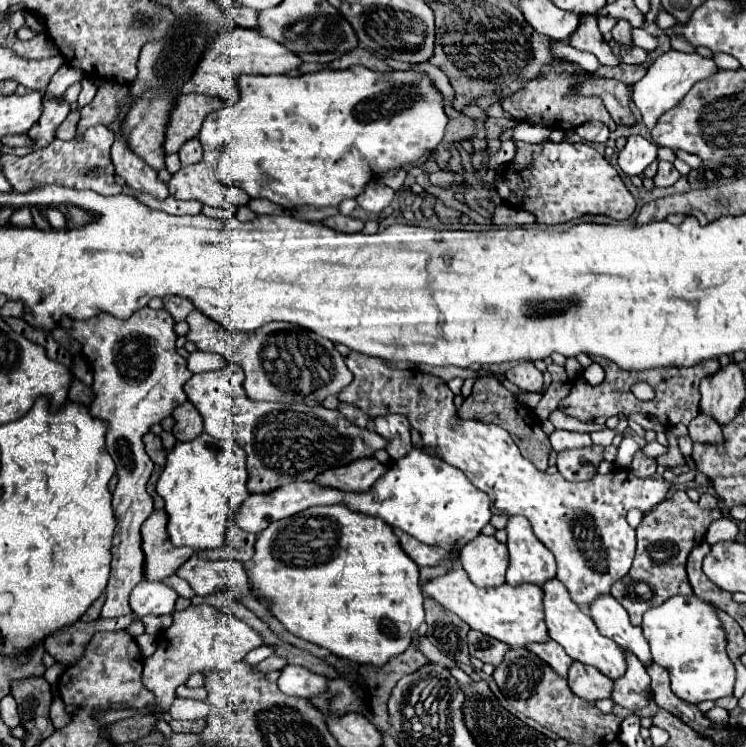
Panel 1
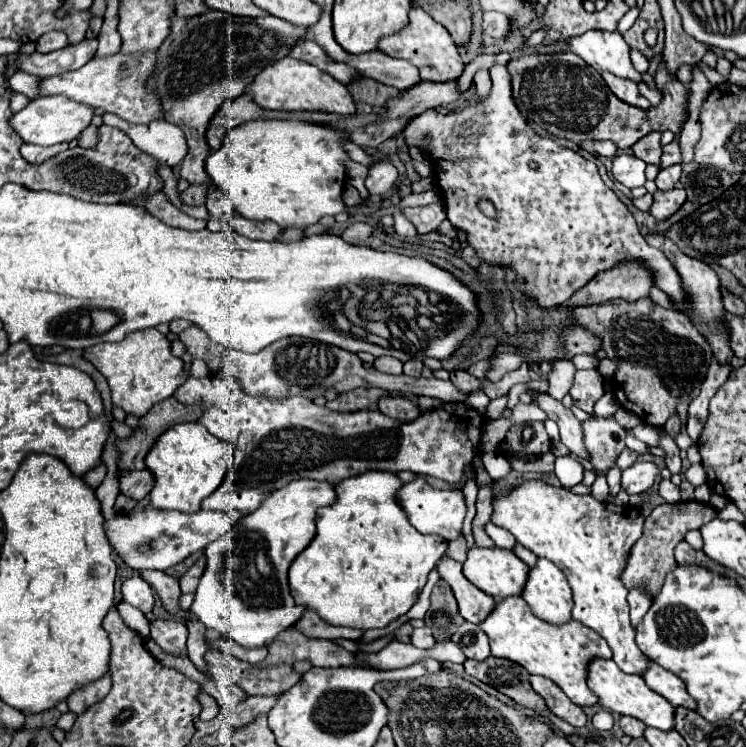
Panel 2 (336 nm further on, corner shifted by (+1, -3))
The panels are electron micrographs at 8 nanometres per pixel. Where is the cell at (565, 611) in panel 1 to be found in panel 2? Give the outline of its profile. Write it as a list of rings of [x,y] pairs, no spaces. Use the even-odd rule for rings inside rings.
[[[594,658],[588,662],[588,676],[586,676],[588,688],[596,694],[598,702],[604,708],[610,708],[616,714],[626,714],[642,720],[646,726],[654,726],[660,730],[670,730],[674,726],[674,706],[664,700],[662,696],[654,694],[642,676],[638,674],[626,674],[622,672],[614,660],[604,660],[604,658]]]

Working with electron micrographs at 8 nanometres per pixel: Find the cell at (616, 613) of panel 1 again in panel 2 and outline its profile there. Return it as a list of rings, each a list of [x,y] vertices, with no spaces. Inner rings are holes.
[[[648,658],[648,666],[646,666],[646,672],[642,674],[642,678],[648,684],[648,688],[652,688],[660,696],[664,696],[672,706],[684,706],[684,708],[694,710],[694,698],[686,692],[684,682],[676,674],[658,666],[654,660]]]

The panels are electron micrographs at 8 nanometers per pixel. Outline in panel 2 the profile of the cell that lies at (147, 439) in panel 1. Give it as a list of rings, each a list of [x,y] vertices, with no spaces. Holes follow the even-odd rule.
[[[146,468],[144,470],[126,470],[120,476],[120,488],[122,488],[122,494],[126,494],[134,500],[142,500],[154,488],[154,476]]]

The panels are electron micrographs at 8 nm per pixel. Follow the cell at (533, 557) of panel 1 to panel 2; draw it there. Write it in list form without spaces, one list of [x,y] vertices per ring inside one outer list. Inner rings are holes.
[[[538,558],[536,566],[530,568],[522,598],[528,602],[532,612],[546,622],[562,624],[570,620],[572,592],[568,580],[556,564],[546,558]]]

